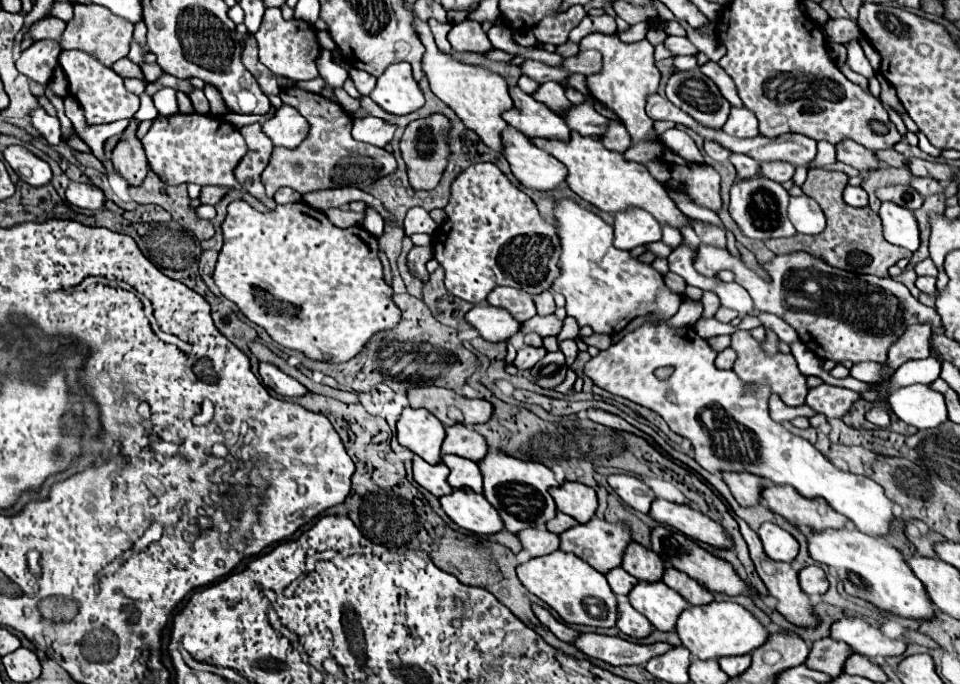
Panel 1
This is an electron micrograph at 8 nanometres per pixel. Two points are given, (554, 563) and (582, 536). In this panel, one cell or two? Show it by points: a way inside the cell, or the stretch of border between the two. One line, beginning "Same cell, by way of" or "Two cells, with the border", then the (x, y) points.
Two cells, with the border (559, 549), (575, 554), (578, 558), (582, 558), (584, 562), (590, 564), (592, 568), (598, 570), (599, 573), (606, 575)

